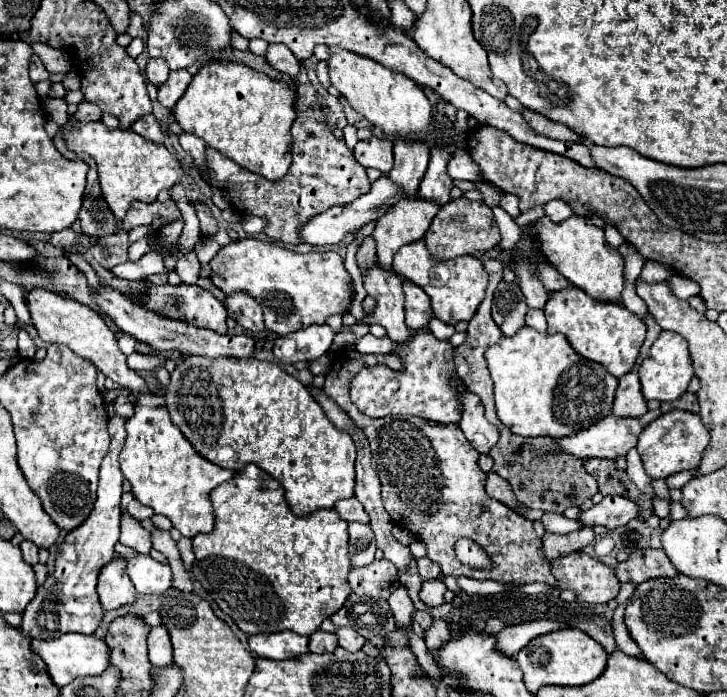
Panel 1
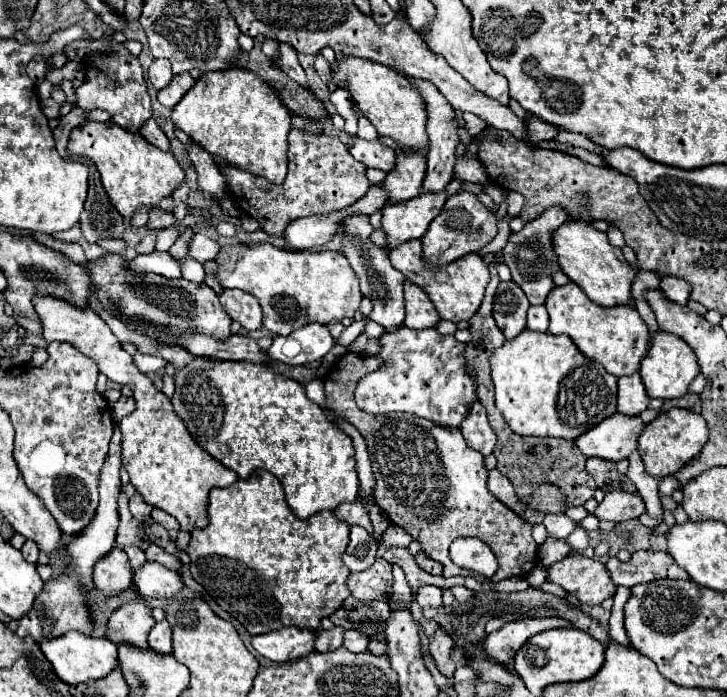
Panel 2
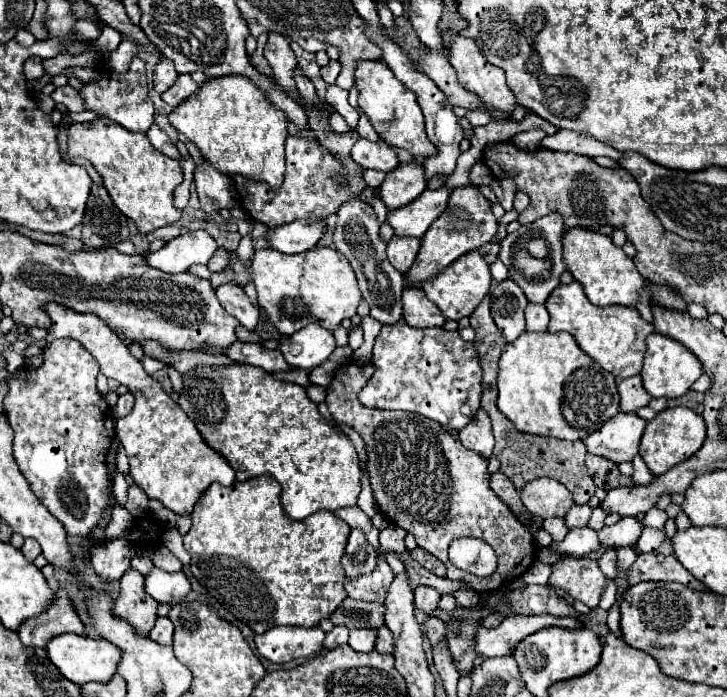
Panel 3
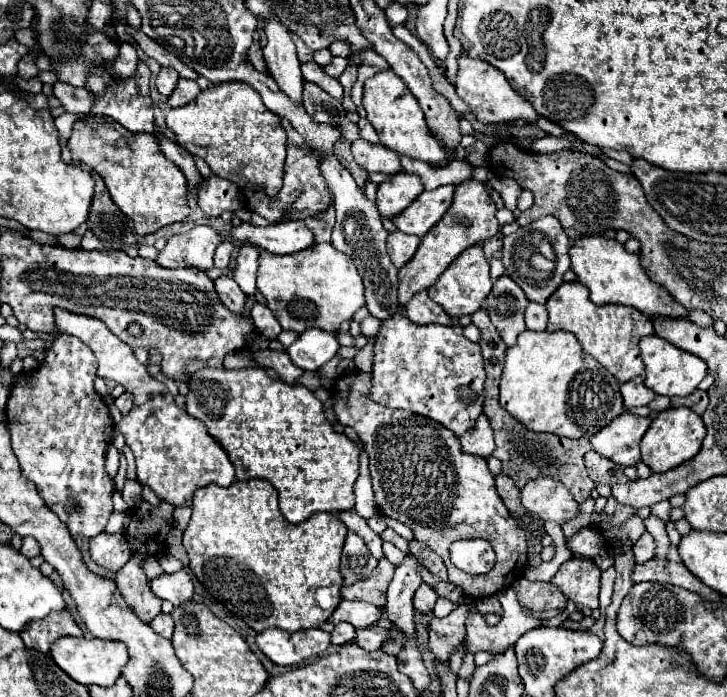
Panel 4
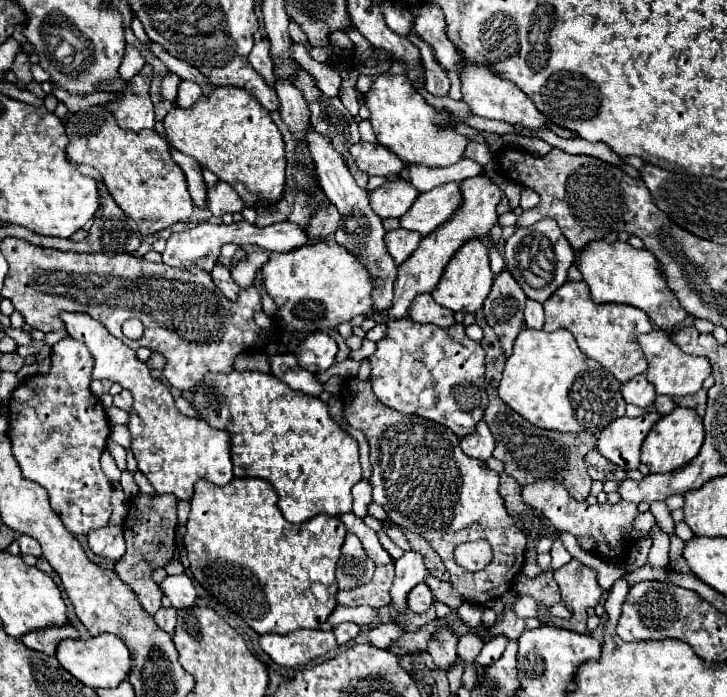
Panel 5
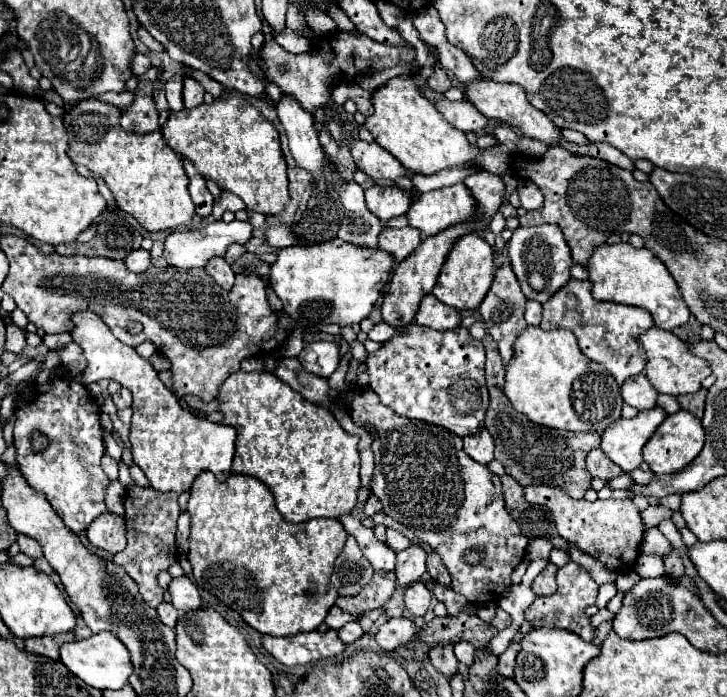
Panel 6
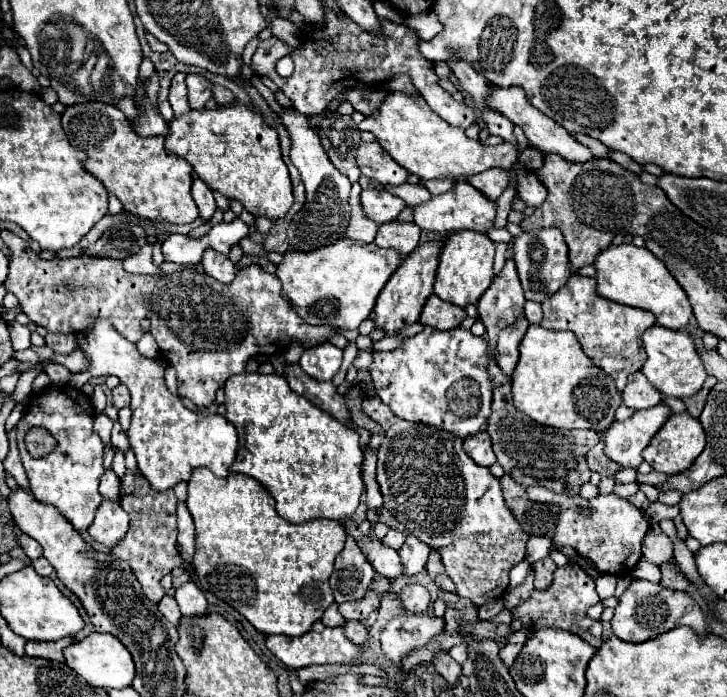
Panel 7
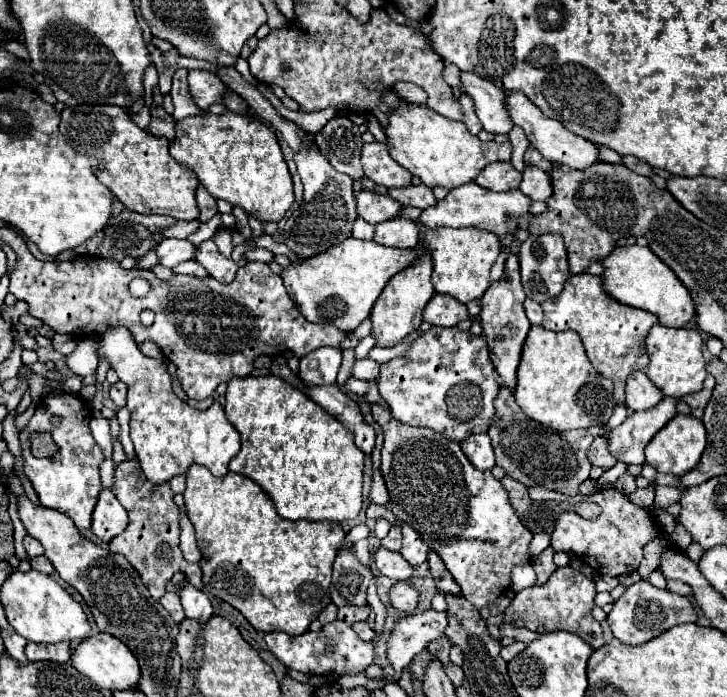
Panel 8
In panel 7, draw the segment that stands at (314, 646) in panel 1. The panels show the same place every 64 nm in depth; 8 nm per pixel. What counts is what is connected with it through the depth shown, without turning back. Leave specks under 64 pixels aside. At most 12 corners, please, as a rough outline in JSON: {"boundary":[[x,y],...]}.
{"boundary":[[360,622],[344,624],[344,634],[354,644],[364,644],[368,630]]}

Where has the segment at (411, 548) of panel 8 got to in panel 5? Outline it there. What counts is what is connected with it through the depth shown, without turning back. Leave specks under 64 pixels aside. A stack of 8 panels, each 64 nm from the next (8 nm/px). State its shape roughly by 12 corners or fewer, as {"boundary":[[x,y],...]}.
{"boundary":[[414,550],[394,562],[390,588],[398,616],[408,610],[408,592],[424,580],[424,556]]}

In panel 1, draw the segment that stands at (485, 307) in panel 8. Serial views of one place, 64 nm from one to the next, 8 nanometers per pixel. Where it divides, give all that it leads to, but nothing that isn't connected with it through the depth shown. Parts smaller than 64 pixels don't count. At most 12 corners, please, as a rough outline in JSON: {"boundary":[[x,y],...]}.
{"boundary":[[500,282],[492,318],[504,336],[524,326],[526,298],[516,282]]}

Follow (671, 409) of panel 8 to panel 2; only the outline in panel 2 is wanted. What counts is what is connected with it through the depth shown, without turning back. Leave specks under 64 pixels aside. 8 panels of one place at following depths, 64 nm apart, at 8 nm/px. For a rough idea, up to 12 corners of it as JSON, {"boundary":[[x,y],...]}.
{"boundary":[[614,414],[572,440],[584,456],[624,460],[644,422]]}

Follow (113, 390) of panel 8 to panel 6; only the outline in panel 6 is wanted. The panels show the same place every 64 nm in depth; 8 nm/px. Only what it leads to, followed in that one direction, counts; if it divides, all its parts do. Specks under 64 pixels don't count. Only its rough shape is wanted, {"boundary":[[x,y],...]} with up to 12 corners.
{"boundary":[[126,388],[112,394],[116,408],[130,408],[132,396]]}

